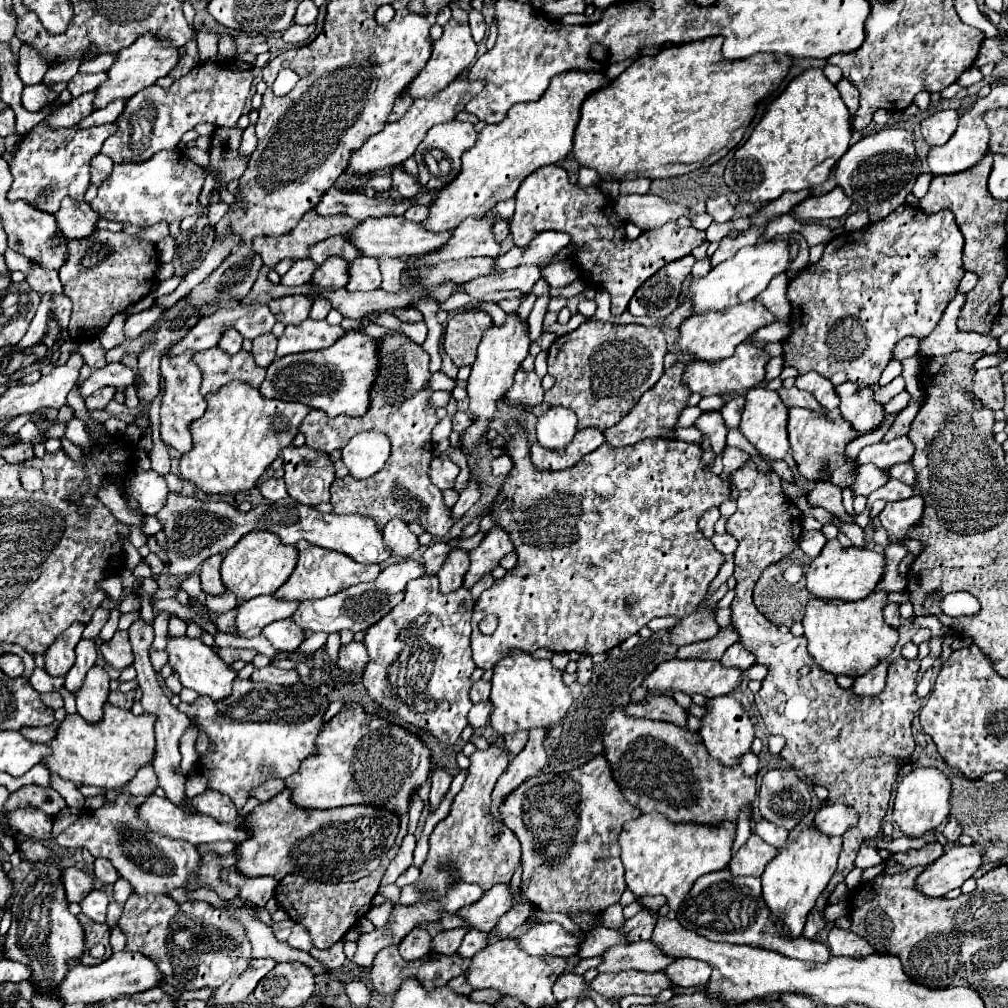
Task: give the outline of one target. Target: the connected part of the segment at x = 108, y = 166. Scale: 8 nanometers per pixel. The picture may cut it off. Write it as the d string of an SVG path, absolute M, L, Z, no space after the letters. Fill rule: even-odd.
M98 154L94 156L94 160L90 160L90 176L92 180L98 180L102 184L102 180L112 172L112 160L104 154Z

